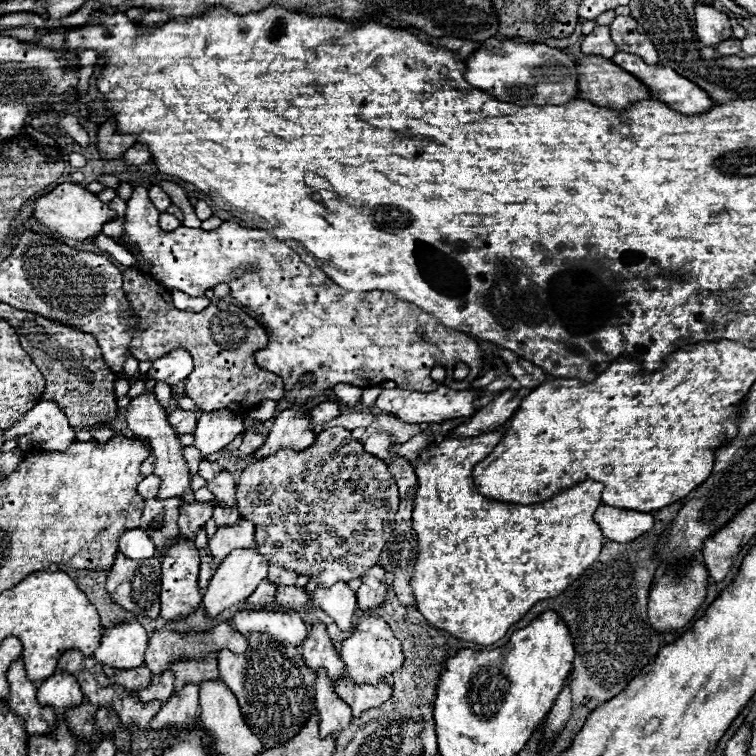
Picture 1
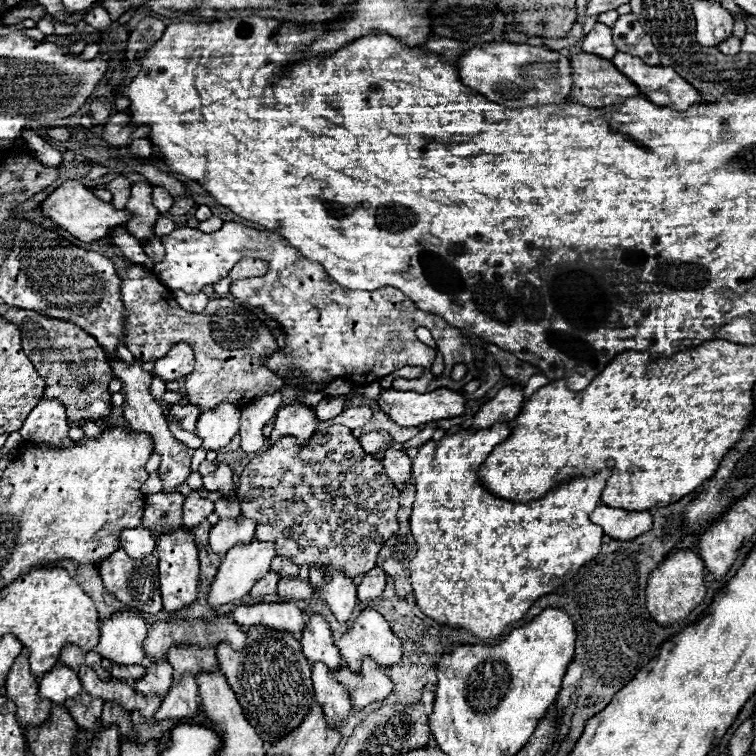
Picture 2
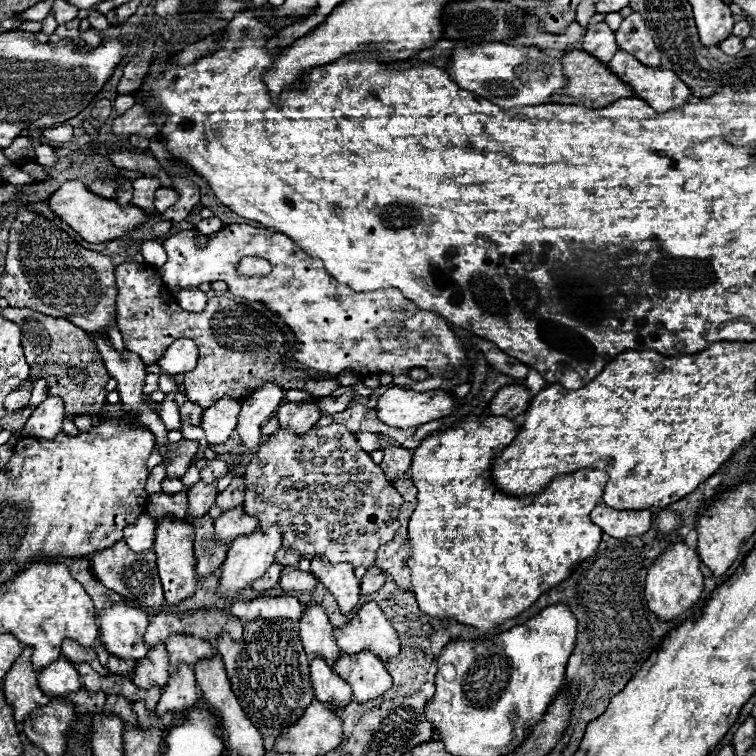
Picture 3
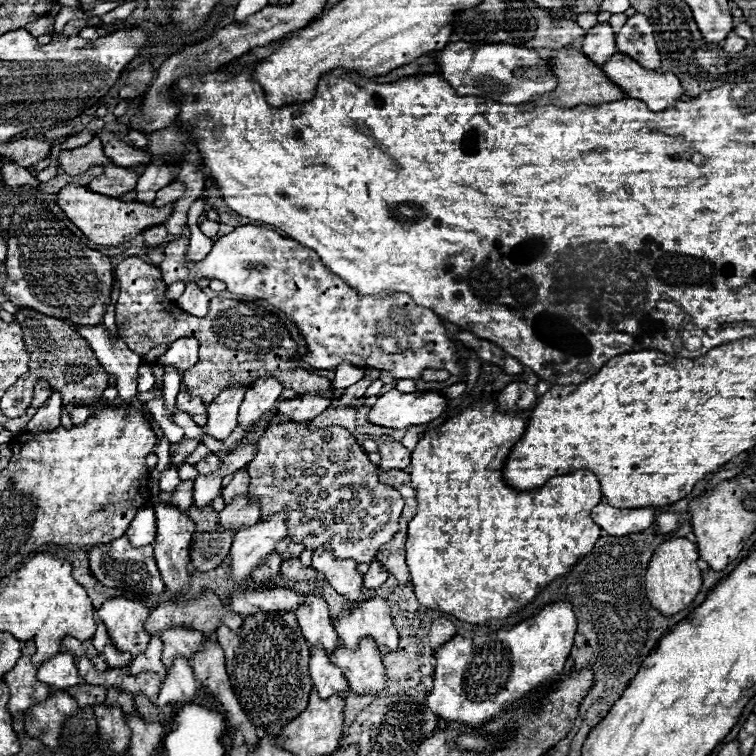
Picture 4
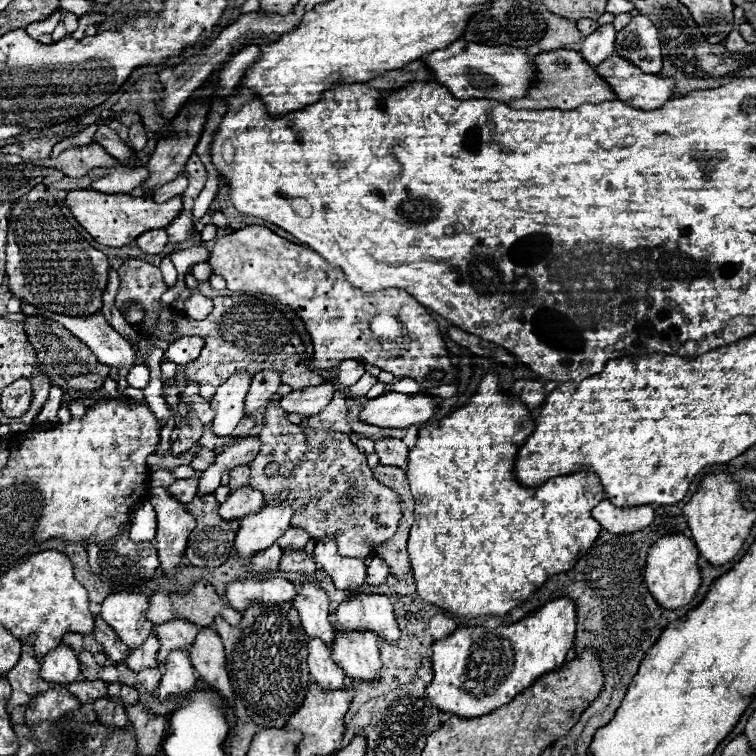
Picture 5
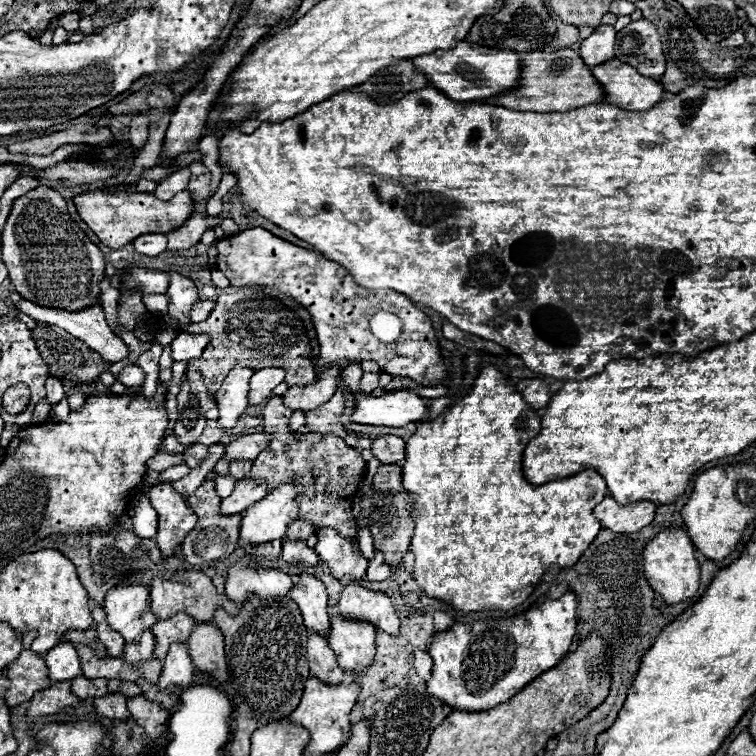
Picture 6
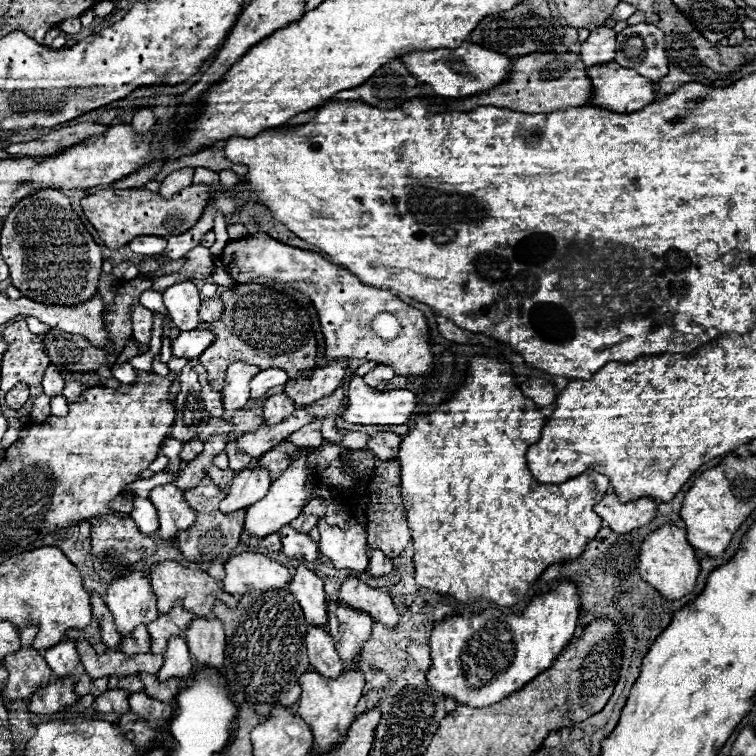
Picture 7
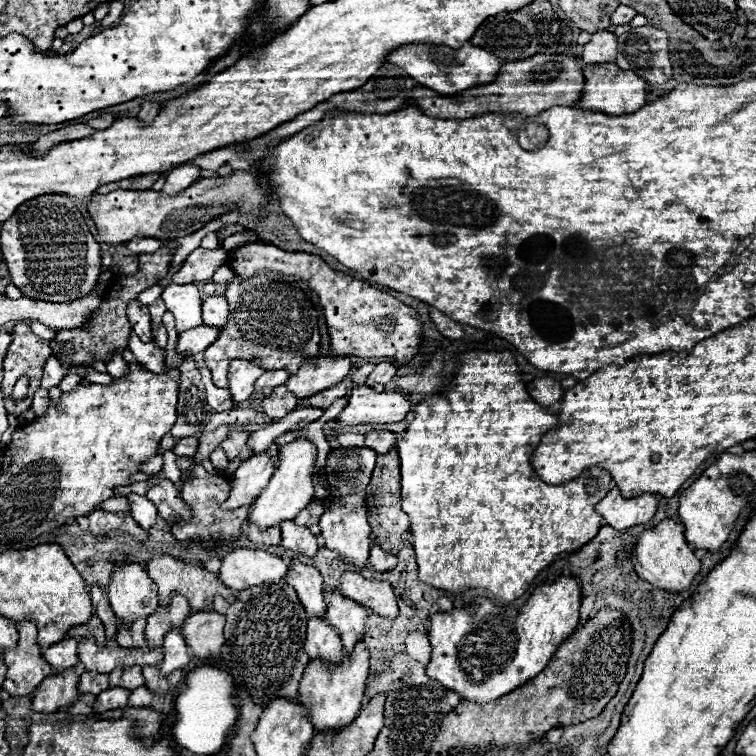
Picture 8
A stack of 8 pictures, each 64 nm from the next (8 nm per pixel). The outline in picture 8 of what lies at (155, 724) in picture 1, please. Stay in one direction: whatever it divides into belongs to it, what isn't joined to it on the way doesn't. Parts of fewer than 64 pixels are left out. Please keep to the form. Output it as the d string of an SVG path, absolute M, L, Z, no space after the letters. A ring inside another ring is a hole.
M170 630L164 636L162 648L164 648L164 660L160 662L162 676L168 676L178 668L188 666L190 652L188 652L188 646L186 646L186 642L184 642L184 638L182 638L182 634L178 630Z

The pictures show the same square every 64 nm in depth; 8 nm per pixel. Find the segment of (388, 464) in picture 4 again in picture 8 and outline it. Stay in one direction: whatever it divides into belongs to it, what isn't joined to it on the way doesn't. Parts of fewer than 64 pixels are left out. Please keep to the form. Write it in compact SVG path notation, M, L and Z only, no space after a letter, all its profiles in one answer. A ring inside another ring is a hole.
M372 430L364 434L364 442L368 448L374 448L378 454L386 454L396 442L396 434L384 432L384 430Z

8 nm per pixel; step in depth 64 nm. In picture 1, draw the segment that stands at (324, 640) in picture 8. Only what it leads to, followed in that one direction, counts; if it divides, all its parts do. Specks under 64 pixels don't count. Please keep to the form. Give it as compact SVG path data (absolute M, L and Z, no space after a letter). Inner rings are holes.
M326 670L316 672L316 708L320 714L320 736L336 734L350 724L352 712L350 706L336 694L332 680L326 676Z

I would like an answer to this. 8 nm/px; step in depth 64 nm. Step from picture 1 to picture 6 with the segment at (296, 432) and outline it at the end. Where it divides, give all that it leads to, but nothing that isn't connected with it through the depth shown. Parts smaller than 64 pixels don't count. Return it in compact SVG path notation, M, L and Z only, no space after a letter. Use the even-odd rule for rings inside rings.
M332 366L316 374L316 382L306 386L290 386L288 392L282 396L284 404L292 410L312 410L332 398L340 382L340 366Z

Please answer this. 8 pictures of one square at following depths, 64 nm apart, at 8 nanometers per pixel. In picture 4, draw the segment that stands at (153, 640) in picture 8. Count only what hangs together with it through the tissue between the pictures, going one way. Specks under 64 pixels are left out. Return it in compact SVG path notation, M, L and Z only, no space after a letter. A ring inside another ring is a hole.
M166 628L160 634L162 642L164 642L164 650L162 650L162 662L164 666L170 666L170 662L174 660L174 656L194 656L200 648L202 648L202 632L194 630L194 628Z

